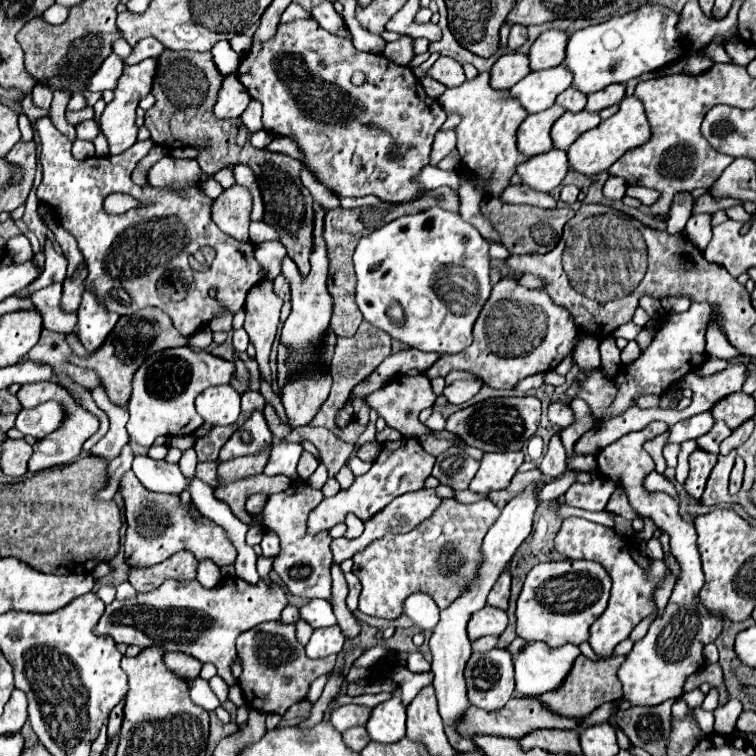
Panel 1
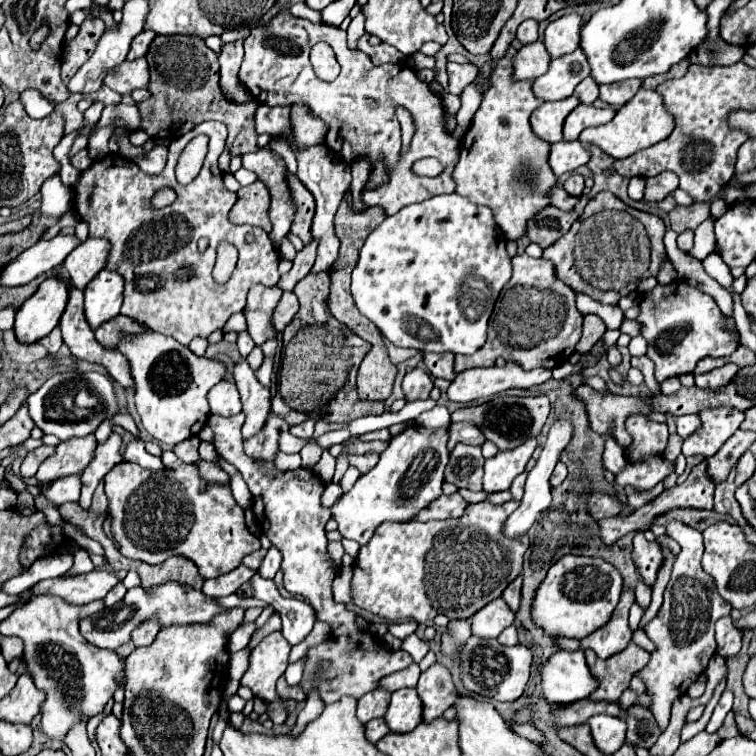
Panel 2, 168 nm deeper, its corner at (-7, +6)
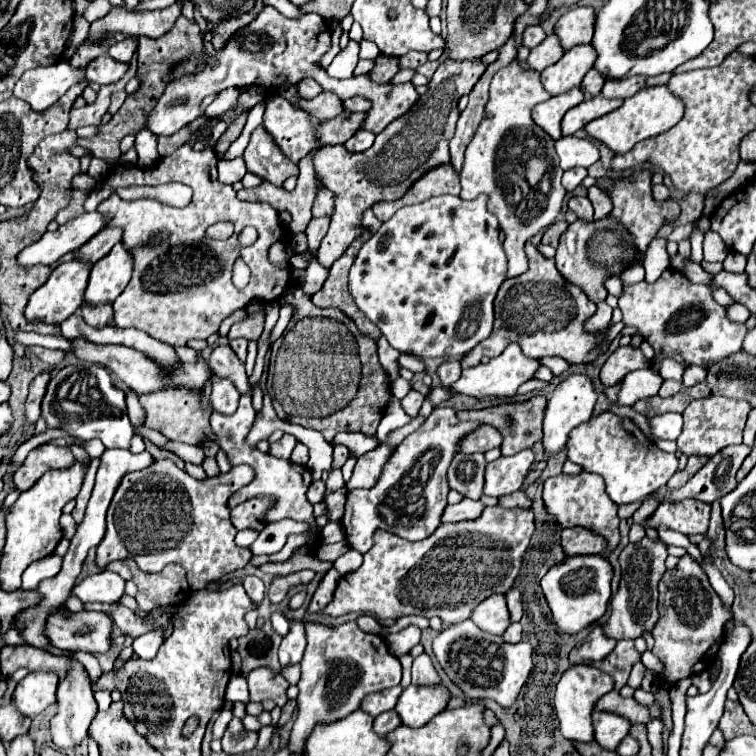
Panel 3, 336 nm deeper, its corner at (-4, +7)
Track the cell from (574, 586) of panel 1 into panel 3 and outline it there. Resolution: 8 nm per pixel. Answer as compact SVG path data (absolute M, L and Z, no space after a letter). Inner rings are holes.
M602 554L572 556L556 564L552 570L548 570L548 574L542 578L542 590L558 628L562 632L576 634L582 628L590 626L592 622L600 620L606 614L608 600L612 596L610 582L612 582L612 566Z

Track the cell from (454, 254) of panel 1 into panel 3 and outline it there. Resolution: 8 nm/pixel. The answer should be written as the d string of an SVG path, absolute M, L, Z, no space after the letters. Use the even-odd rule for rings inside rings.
M434 196L432 200L404 206L388 222L384 222L380 226L380 230L360 248L360 254L354 262L354 266L350 268L350 292L352 292L358 308L380 328L380 332L386 336L386 340L390 342L392 348L420 356L420 358L428 358L428 356L432 356L432 358L436 358L436 356L460 358L460 356L468 354L476 344L480 344L482 340L486 340L490 336L492 326L494 326L494 298L496 298L500 284L506 278L508 262L506 262L502 242L498 238L498 220L492 212L488 212L486 200L488 200L486 196L478 196L476 200L470 200L470 202L460 200L458 196Z

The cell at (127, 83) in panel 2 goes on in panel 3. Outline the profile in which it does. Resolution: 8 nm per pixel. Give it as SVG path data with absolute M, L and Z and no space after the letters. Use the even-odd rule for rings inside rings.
M102 54L86 66L86 78L88 78L88 82L96 82L96 84L104 86L104 84L112 84L112 82L120 80L126 70L128 70L128 64L116 62L110 56Z

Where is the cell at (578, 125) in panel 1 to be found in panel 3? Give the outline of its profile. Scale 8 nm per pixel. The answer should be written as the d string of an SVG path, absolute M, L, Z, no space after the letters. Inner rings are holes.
M594 96L590 100L584 100L576 108L566 112L566 116L562 120L562 134L572 136L580 128L584 128L588 122L592 122L620 106L622 106L622 100L608 100L604 96Z

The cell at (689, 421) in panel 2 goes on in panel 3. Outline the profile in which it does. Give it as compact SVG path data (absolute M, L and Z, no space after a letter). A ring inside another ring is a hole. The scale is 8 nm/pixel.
M664 412L664 414L652 416L652 418L648 418L648 426L650 426L654 438L676 440L682 432L682 414Z

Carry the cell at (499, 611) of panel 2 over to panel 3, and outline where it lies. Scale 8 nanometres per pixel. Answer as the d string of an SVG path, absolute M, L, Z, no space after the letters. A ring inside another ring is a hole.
M492 594L490 598L482 600L476 606L476 610L472 614L472 620L484 632L502 636L506 632L506 628L510 626L510 614L508 614L508 608L506 608L504 594Z

